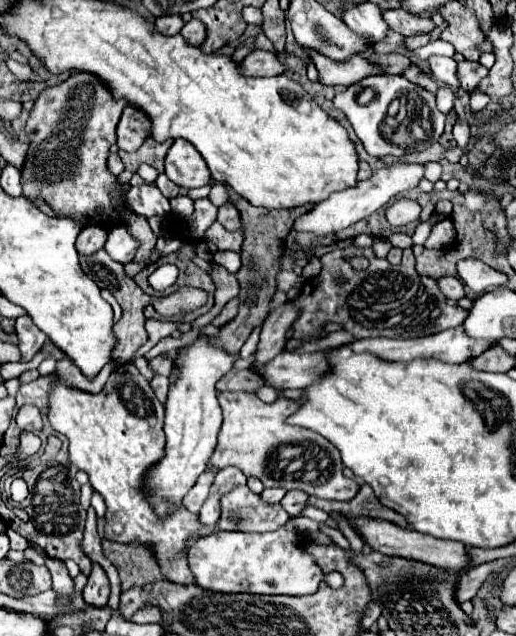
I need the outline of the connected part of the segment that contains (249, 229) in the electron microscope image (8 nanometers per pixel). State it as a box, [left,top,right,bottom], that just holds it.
[209,184,311,356]

